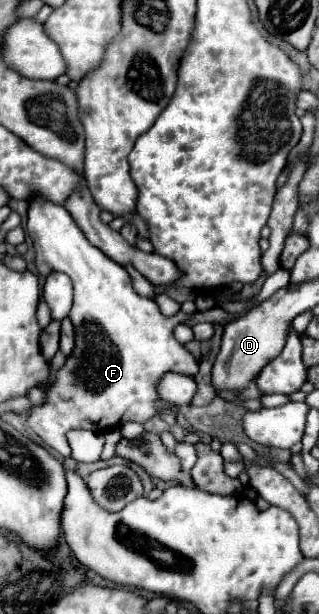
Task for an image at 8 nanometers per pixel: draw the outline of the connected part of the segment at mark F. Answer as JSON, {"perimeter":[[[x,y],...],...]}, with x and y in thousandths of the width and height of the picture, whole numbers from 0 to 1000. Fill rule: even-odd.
{"perimeter":[[[122,316],[91,322],[85,342],[85,375],[103,391],[116,410],[116,436],[135,450],[154,443],[204,443],[229,456],[235,485],[216,518],[235,531],[235,570],[210,583],[204,596],[172,609],[172,619],[147,638],[147,655],[122,664],[103,664],[85,687],[97,700],[172,736],[191,743],[216,743],[223,730],[210,723],[210,704],[223,697],[260,697],[292,704],[335,704],[354,697],[379,697],[392,687],[461,687],[498,668],[486,661],[492,645],[492,622],[517,606],[567,606],[580,612],[611,612],[624,603],[618,586],[542,550],[549,528],[592,518],[592,511],[561,507],[542,518],[524,518],[498,508],[486,489],[436,482],[417,466],[398,440],[379,430],[361,430],[342,417],[310,410],[310,404],[285,401],[279,391],[260,384],[254,371],[235,365],[229,352],[204,342],[204,336],[172,332]]]}

